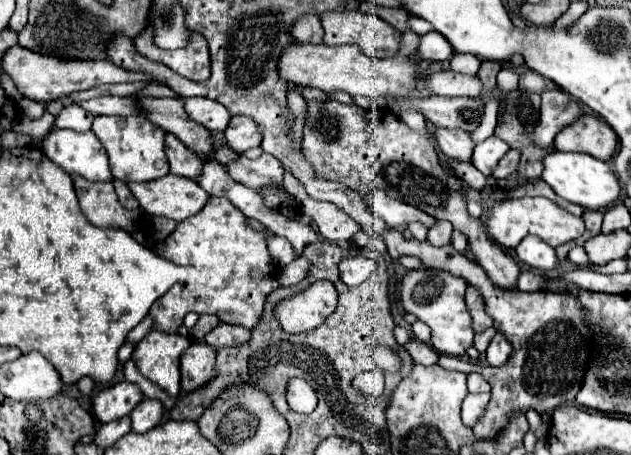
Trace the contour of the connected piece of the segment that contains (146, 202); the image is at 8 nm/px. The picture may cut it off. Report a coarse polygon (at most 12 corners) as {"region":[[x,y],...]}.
{"region":[[176,174],[128,182],[140,208],[176,222],[208,200]]}

